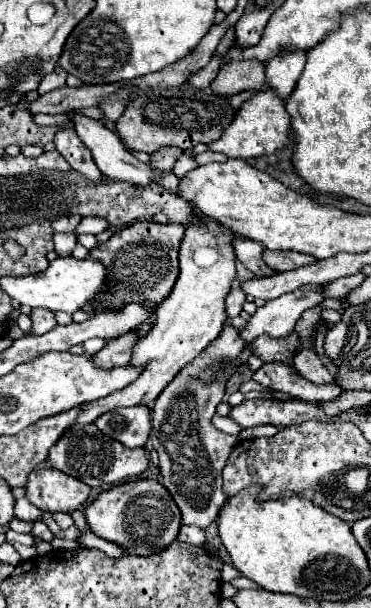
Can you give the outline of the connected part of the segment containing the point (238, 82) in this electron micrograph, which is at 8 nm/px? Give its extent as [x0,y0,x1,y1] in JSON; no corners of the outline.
[211,59,265,95]

